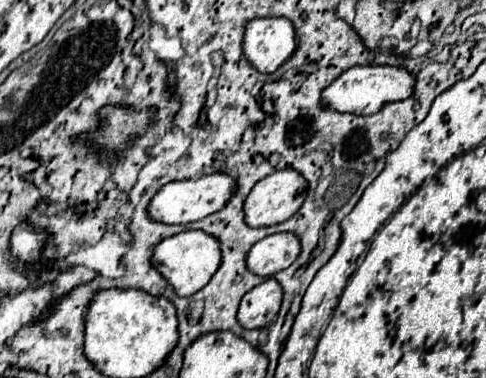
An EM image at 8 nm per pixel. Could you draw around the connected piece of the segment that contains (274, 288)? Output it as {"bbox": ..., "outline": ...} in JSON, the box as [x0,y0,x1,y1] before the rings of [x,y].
{"bbox":[237,278,283,328],"outline":[[[269,278],[263,284],[249,290],[239,306],[237,320],[243,328],[265,328],[279,312],[283,300],[283,288],[277,280]]]}

